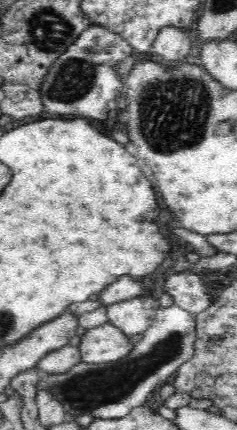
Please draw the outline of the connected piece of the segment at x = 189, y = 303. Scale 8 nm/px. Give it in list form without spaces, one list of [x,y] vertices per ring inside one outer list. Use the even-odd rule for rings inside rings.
[[[180,271],[174,275],[167,273],[162,289],[174,305],[193,314],[204,311],[212,304],[212,299],[218,299],[218,294],[212,296],[210,288],[200,281],[200,276],[190,271]]]

